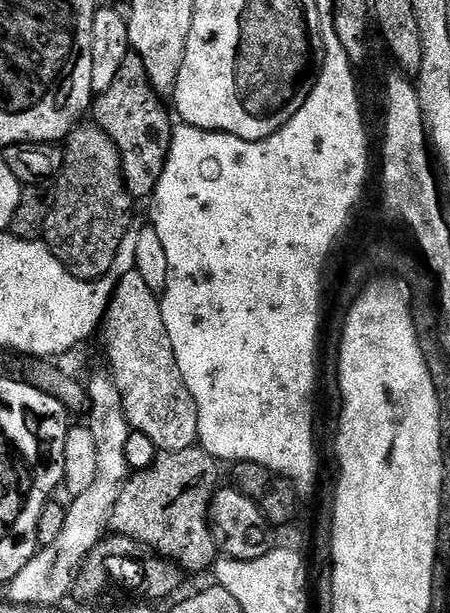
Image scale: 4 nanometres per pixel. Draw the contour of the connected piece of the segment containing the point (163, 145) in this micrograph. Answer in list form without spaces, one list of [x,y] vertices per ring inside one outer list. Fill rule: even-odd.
[[[133,52],[125,56],[113,85],[93,102],[94,125],[100,126],[111,137],[113,144],[117,144],[119,153],[123,155],[123,179],[127,181],[127,191],[135,200],[147,200],[154,195],[171,151],[173,121],[169,110],[167,115],[163,102],[161,95],[151,87],[145,64],[141,64]]]

